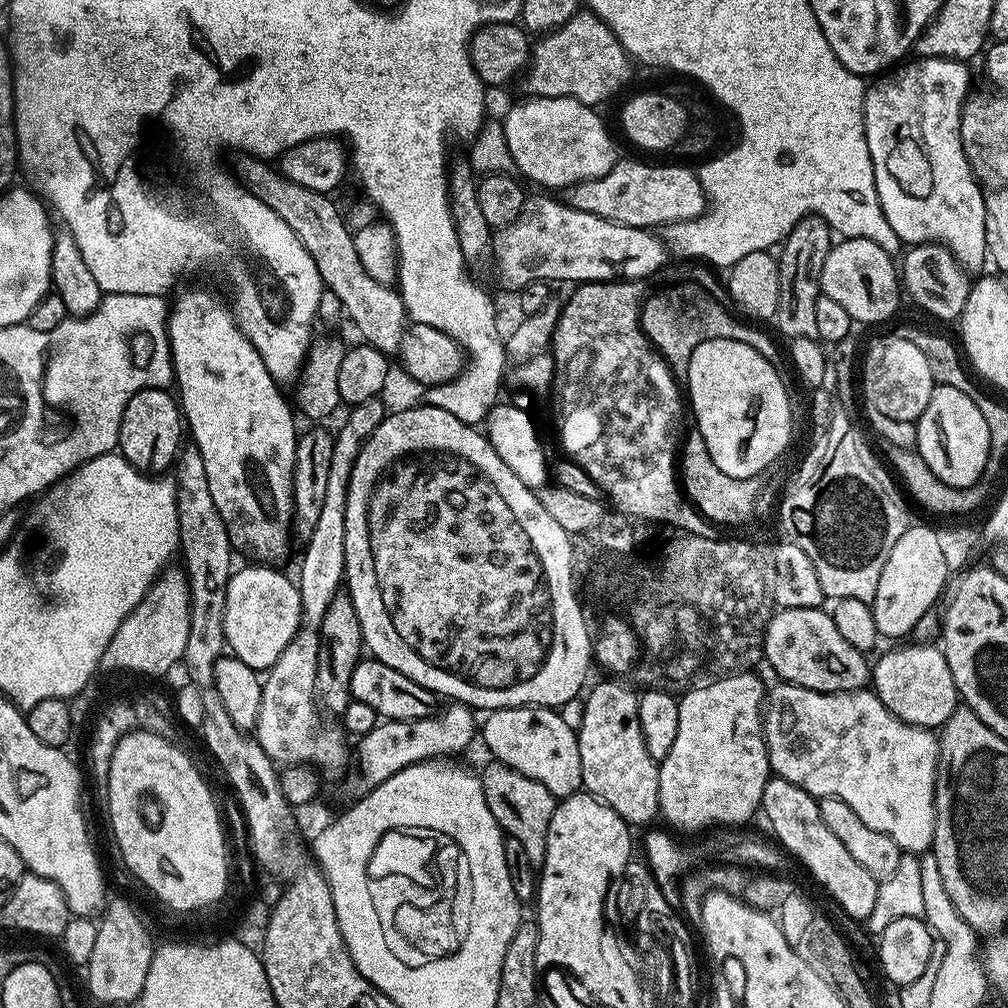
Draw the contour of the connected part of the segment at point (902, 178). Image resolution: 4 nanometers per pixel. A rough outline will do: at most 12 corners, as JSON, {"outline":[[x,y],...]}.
{"outline":[[962,60],[864,93],[882,214],[976,274],[986,192],[963,152]]}

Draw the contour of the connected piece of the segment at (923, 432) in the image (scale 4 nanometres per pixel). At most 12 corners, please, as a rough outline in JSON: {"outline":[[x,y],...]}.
{"outline":[[936,384],[915,450],[942,482],[968,488],[990,430],[967,390]]}

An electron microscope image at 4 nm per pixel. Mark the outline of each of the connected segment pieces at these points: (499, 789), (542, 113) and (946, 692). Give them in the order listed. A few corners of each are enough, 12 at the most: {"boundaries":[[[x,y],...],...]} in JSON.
{"boundaries":[[[491,763],[479,773],[486,806],[526,858],[546,858],[558,797]],[[531,97],[503,117],[513,165],[562,190],[618,153],[577,99]],[[932,642],[882,653],[870,684],[890,714],[938,730],[958,706]]]}

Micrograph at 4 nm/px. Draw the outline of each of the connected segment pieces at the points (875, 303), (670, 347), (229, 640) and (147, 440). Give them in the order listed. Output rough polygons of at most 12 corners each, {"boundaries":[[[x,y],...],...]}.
{"boundaries":[[[833,243],[820,291],[857,325],[880,324],[902,300],[882,246]],[[696,284],[647,297],[640,327],[677,377],[707,340],[746,342],[770,366],[786,356]],[[276,566],[237,567],[224,643],[267,673],[301,626],[300,589]],[[138,390],[122,414],[119,455],[167,473],[182,448],[177,397]]]}

